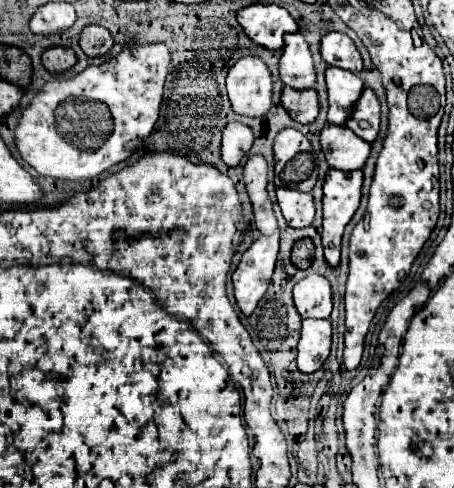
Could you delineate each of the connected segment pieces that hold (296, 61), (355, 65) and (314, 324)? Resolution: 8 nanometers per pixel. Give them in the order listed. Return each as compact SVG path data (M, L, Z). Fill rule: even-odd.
M296 34L284 36L284 48L280 58L280 78L290 88L314 88L316 84L316 68L312 62L312 54L308 50L306 38Z
M338 32L326 34L320 42L320 54L330 66L350 70L352 74L360 74L364 70L362 56L356 44L346 34L338 34Z
M302 320L302 332L298 342L298 370L316 372L330 354L332 326L328 320Z

